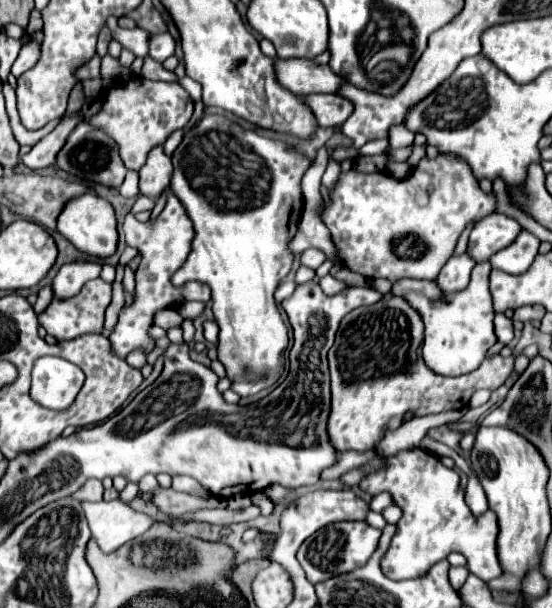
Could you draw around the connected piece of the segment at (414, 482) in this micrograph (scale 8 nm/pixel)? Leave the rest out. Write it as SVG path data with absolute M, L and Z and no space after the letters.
M410 448L386 458L380 470L368 472L360 480L358 486L364 492L390 492L392 502L402 508L402 518L396 522L396 534L390 548L382 556L382 572L392 580L424 576L432 564L446 558L450 552L460 552L466 556L468 570L480 580L502 576L502 566L498 564L496 552L498 522L494 512L486 510L482 516L474 516L464 502L460 476L438 464L438 456L422 448Z

